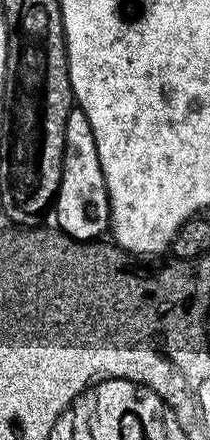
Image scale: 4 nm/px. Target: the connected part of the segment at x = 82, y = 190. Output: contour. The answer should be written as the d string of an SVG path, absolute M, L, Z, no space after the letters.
M75 108L67 116L65 143L63 144L63 172L57 189L55 211L56 225L80 242L91 242L102 237L109 230L109 193L99 164L99 152L95 148L95 136L87 116Z

